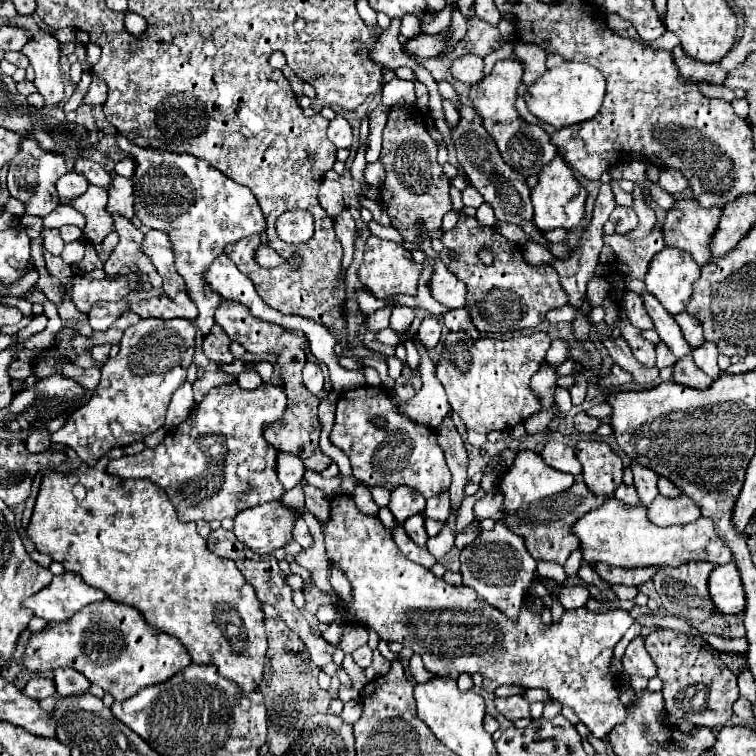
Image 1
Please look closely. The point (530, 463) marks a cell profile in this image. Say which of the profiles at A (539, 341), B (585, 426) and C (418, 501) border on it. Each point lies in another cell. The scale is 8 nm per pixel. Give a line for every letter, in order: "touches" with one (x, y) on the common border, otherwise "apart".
A: apart
B: apart
C: apart

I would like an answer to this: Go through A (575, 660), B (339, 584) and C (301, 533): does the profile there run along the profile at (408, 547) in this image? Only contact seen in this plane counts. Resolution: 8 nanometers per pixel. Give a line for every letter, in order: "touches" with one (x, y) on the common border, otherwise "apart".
A: touches (406, 556)
B: apart
C: apart

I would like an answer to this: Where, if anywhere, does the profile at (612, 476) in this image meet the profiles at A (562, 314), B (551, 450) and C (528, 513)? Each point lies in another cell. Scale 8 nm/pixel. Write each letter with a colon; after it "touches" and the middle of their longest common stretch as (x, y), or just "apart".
A: apart
B: touches (578, 461)
C: touches (590, 488)

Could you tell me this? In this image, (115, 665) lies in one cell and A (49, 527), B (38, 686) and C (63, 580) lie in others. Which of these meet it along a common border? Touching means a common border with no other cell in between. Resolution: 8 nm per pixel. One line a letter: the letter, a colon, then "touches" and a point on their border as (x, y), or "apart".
A: touches (153, 625)
B: touches (42, 674)
C: touches (77, 611)

